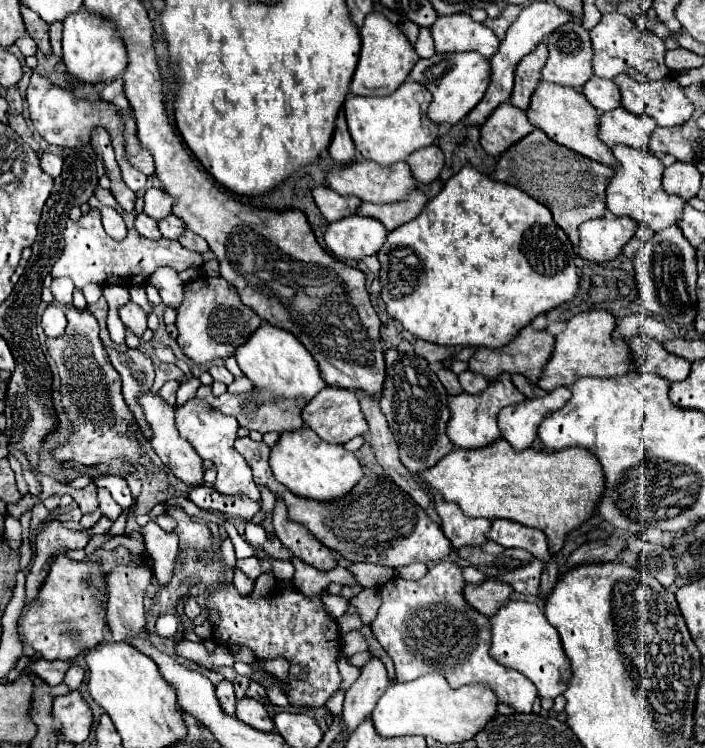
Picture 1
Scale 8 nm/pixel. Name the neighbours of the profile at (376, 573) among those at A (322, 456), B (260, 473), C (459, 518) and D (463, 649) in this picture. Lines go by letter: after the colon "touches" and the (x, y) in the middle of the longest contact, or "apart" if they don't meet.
A: apart
B: touches (374, 565)
C: apart
D: touches (387, 582)

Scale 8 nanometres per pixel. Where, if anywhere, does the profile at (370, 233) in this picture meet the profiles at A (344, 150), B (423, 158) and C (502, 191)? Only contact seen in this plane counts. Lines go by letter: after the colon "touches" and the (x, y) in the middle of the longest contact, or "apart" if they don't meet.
A: apart
B: apart
C: touches (382, 244)

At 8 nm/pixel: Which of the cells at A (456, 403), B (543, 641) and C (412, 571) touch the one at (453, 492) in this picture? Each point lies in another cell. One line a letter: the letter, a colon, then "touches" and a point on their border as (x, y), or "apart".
A: touches (479, 447)
B: apart
C: apart

